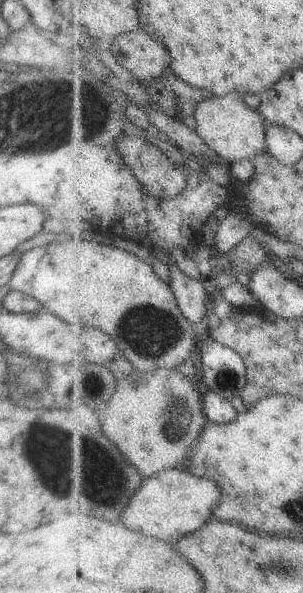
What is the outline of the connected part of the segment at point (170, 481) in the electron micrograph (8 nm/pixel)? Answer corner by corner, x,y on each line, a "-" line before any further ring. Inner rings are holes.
188,467
164,470
149,478
141,492
131,500
123,514
123,522
143,534
153,534
165,542
179,542
181,538
203,530
215,519
215,510
221,502
221,488
215,478
203,478
193,474

